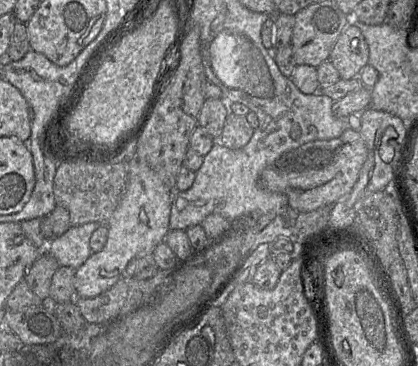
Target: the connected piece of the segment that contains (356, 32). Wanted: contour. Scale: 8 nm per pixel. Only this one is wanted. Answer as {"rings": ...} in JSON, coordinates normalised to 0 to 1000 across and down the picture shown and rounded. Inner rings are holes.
{"rings":[[[837,63],[809,101],[785,164],[806,189],[813,216],[837,219],[861,202],[880,161],[880,120],[849,63]]]}

